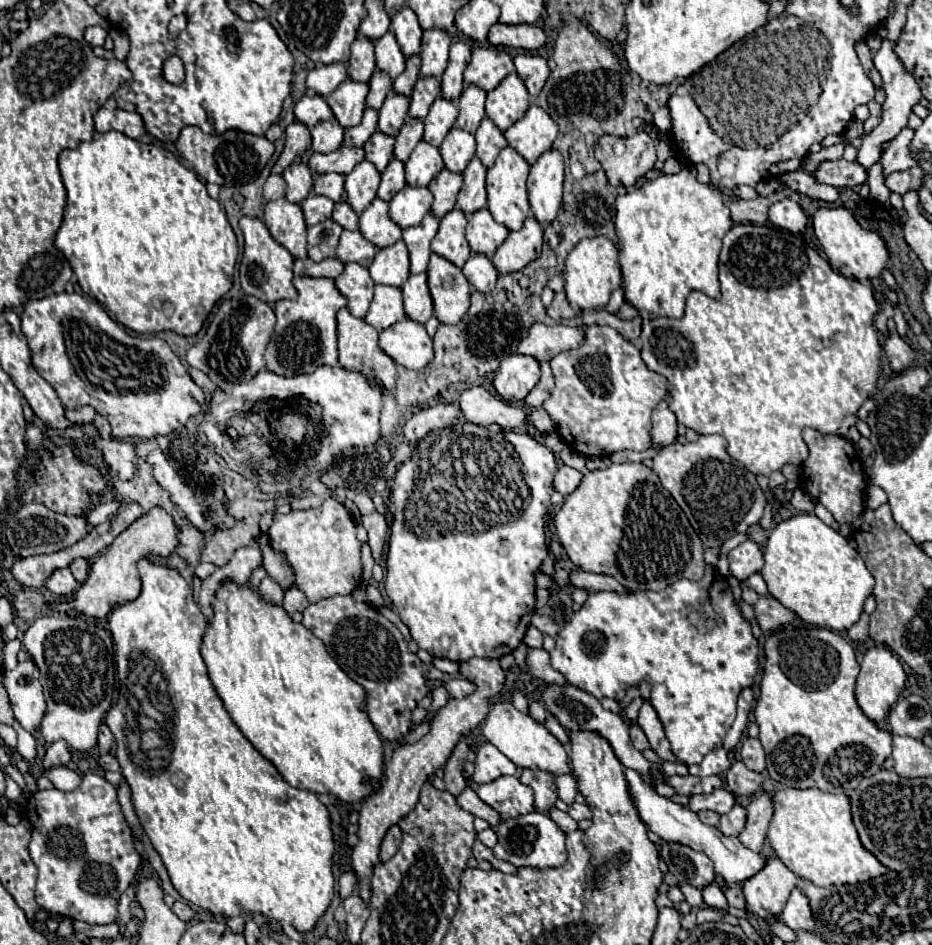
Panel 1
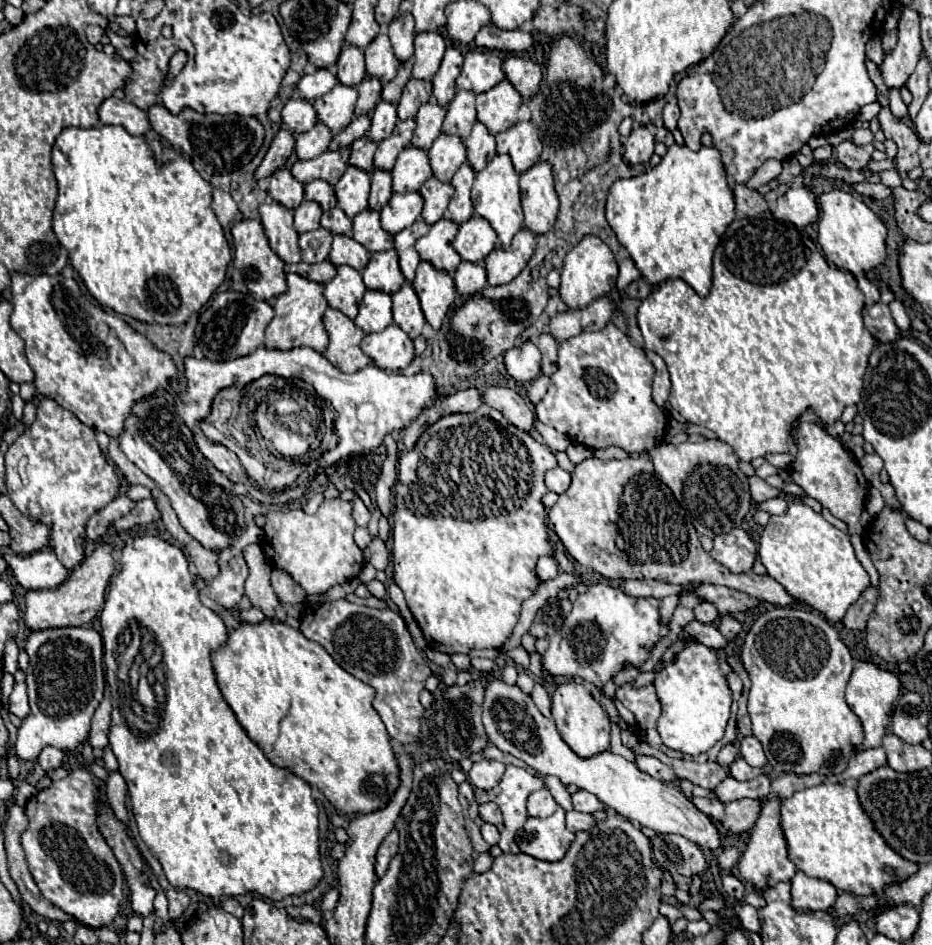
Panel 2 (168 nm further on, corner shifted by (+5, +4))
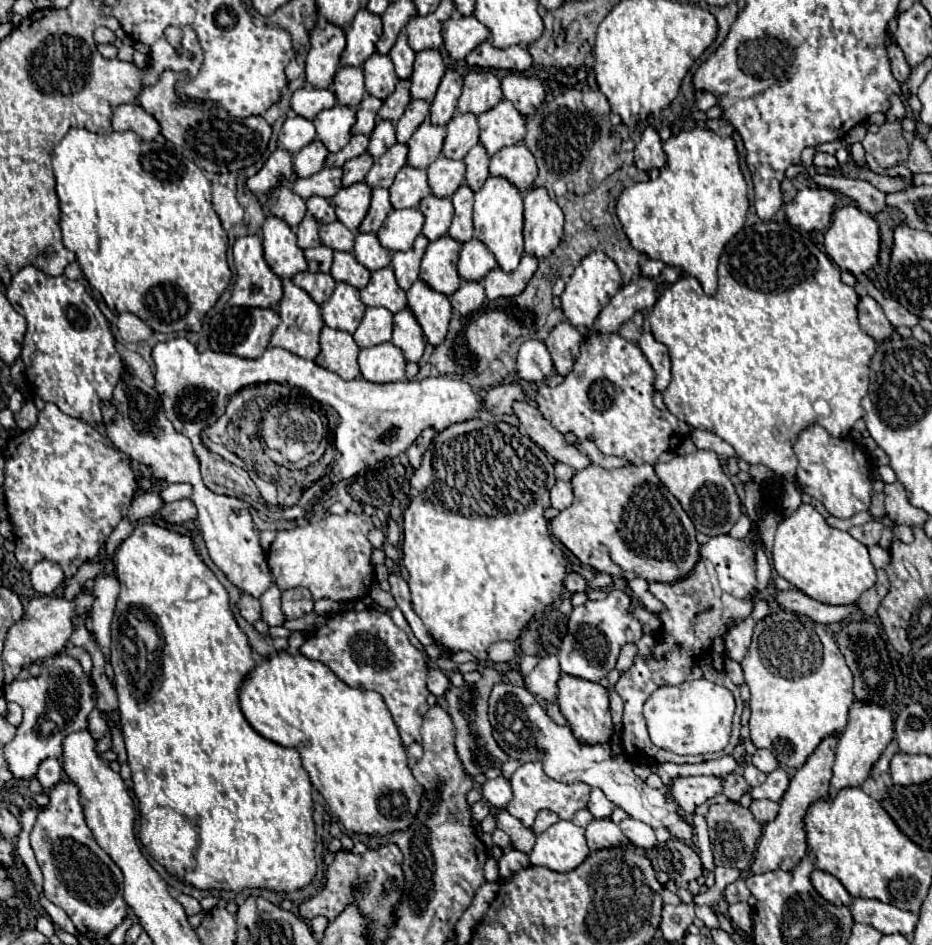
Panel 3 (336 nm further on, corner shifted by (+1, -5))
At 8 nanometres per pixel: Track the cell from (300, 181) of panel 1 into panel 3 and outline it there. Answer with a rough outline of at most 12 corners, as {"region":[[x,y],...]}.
{"region":[[284,186],[274,188],[270,212],[294,230],[306,214],[304,200]]}

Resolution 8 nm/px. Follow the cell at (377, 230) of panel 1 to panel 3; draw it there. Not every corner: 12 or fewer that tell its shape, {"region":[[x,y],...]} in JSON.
{"region":[[358,234],[354,256],[370,272],[386,268],[392,252],[376,234]]}

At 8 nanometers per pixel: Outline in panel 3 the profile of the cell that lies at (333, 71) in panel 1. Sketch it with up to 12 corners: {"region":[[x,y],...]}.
{"region":[[300,88],[290,108],[306,120],[336,104],[334,92]]}

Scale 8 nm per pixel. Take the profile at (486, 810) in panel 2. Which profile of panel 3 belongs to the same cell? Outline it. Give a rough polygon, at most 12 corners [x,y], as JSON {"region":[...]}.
{"region":[[506,810],[496,816],[512,846],[524,854],[534,848],[534,834]]}

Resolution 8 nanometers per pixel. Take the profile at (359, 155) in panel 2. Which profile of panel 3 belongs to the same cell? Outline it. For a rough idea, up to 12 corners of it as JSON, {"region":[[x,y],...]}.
{"region":[[370,154],[348,160],[342,186],[362,182],[374,164]]}

